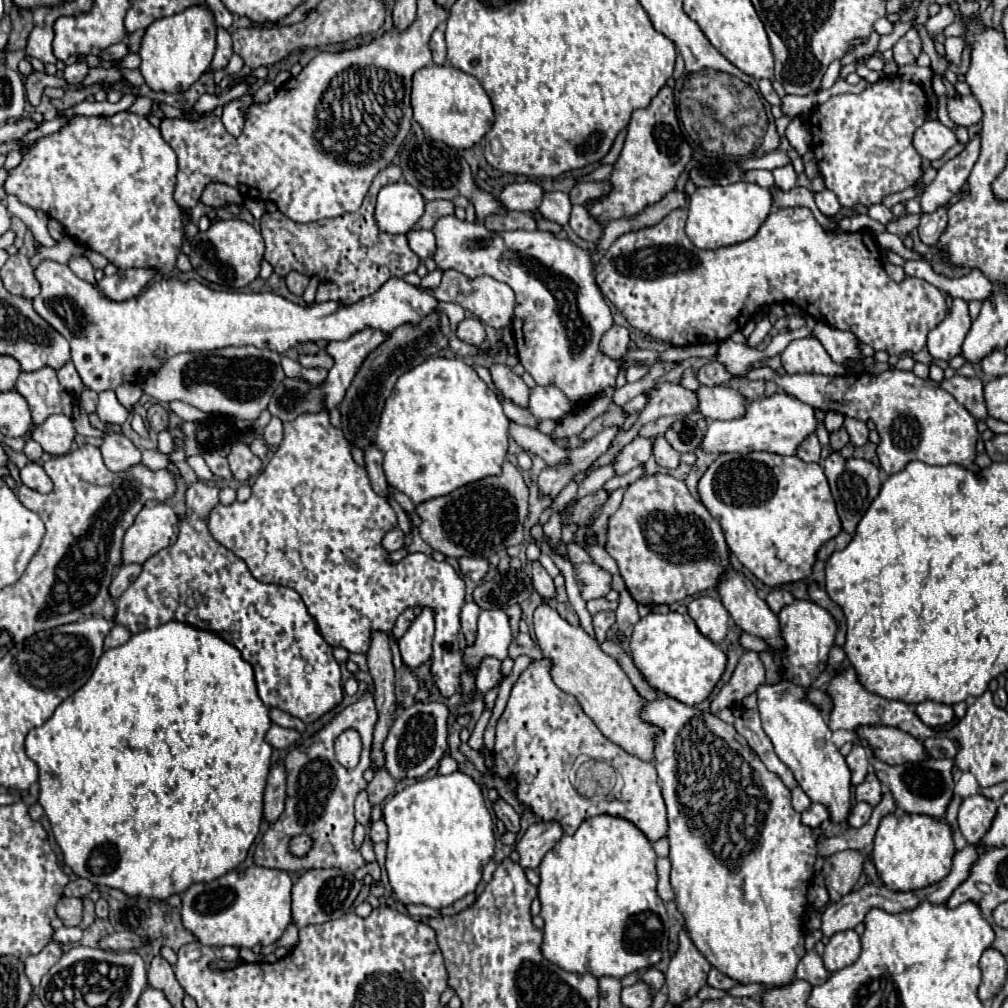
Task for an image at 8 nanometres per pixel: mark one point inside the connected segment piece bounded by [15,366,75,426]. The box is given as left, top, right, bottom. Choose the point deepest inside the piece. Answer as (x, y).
(45, 396)

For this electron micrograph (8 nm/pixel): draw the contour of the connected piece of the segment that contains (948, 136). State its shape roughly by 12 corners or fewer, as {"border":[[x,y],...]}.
{"border":[[927,120],[913,134],[915,150],[929,162],[955,144],[953,130]]}

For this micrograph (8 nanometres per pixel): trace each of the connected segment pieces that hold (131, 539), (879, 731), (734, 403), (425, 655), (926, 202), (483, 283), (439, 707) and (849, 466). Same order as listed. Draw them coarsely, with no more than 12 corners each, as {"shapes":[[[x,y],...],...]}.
{"shapes":[[[147,504],[125,530],[123,564],[143,564],[177,540],[169,504]],[[859,726],[873,756],[885,764],[925,760],[925,746],[891,726]],[[699,386],[697,412],[707,420],[745,414],[745,398],[727,386]],[[423,608],[399,640],[401,660],[419,668],[431,658],[433,610]],[[979,134],[925,188],[921,212],[947,204],[979,156]],[[445,272],[435,290],[493,328],[511,324],[515,292],[489,276]],[[441,702],[399,710],[383,746],[395,780],[423,778],[447,750]],[[823,460],[843,530],[853,534],[877,498],[879,468],[845,460]]]}

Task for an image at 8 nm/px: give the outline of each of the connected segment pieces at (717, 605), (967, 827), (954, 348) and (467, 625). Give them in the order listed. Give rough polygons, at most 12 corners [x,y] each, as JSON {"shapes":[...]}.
{"shapes":[[[699,596],[689,616],[699,632],[721,644],[729,612],[721,600]],[[981,794],[963,798],[959,830],[969,844],[989,830],[997,806]],[[955,298],[949,316],[927,336],[933,358],[951,360],[971,328],[968,303]],[[465,602],[461,610],[461,630],[467,644],[477,634],[479,606]]]}

